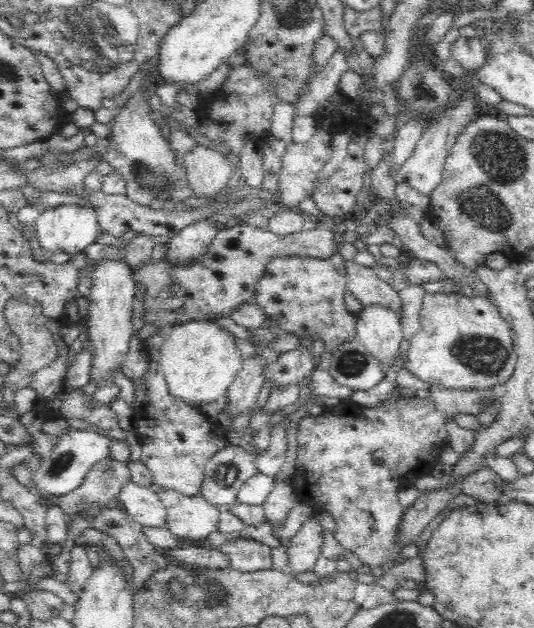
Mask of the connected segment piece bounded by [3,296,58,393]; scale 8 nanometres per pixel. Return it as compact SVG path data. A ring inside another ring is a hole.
M18 296L18 298L8 300L4 307L3 315L6 317L11 331L19 337L19 343L22 348L21 359L16 365L12 365L10 371L3 377L5 387L10 389L12 393L16 393L30 387L32 374L44 369L45 366L56 360L58 352L55 341L52 340L52 333L48 329L47 316L43 313L41 307L37 307L27 296Z

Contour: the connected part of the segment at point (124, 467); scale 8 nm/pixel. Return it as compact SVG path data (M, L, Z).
M108 457L92 466L80 488L60 497L59 504L67 518L86 514L92 504L100 509L112 508L122 488L130 482L132 475L128 461Z

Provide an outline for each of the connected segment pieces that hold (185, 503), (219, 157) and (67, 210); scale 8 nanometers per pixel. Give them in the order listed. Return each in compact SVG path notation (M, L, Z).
M165 489L159 496L167 513L165 527L178 538L205 540L218 530L223 507L211 504L200 494L184 496L172 489Z
M198 145L185 157L186 180L194 198L216 197L228 186L235 175L241 175L241 168L233 167L222 153Z
M74 204L43 209L32 227L37 234L35 245L70 255L84 251L99 233L96 210Z

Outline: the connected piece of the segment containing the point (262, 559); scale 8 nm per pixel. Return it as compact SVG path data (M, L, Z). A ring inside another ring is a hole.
M234 539L220 548L230 557L230 564L238 572L254 572L272 568L271 548L253 539Z

